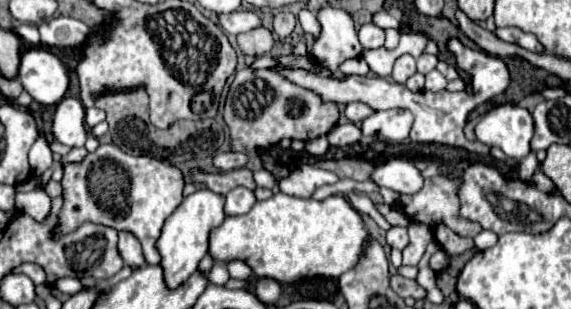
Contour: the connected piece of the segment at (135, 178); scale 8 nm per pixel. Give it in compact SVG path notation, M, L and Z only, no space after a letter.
M101 143L95 153L89 153L81 163L65 165L63 177L65 205L59 215L61 233L73 231L83 221L103 223L117 231L131 231L143 245L143 255L149 265L159 265L157 237L161 235L165 219L183 201L183 173L153 157L133 157L115 145Z

